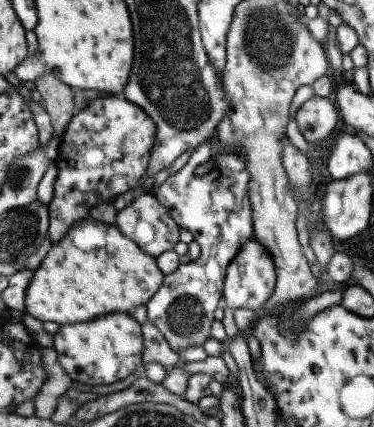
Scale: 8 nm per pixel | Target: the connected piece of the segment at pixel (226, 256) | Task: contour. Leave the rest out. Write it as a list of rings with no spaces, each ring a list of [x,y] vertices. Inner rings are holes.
[[[214,136],[211,143],[204,143],[191,154],[183,167],[170,176],[161,186],[154,189],[153,193],[161,204],[169,209],[170,215],[181,225],[190,231],[195,241],[201,247],[200,255],[190,263],[178,266],[176,271],[165,277],[160,291],[147,304],[147,318],[161,329],[170,347],[175,351],[181,351],[194,345],[204,345],[212,337],[212,325],[217,319],[214,313],[222,301],[225,291],[225,277],[230,264],[241,252],[241,249],[255,237],[252,201],[249,189],[252,176],[248,172],[245,153],[235,147],[223,147],[219,137]],[[214,159],[212,168],[204,175],[196,175],[196,167]]]

